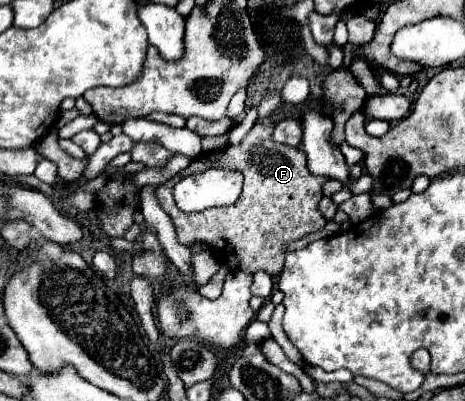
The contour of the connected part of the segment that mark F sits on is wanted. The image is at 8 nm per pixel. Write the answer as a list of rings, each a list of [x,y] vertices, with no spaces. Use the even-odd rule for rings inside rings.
[[[283,110],[273,112],[267,118],[261,118],[255,122],[255,126],[249,130],[249,134],[241,140],[237,146],[227,146],[221,152],[211,152],[207,156],[195,158],[183,172],[167,180],[163,186],[155,190],[155,196],[159,198],[159,204],[173,220],[177,238],[181,244],[191,246],[195,242],[207,242],[207,246],[221,254],[219,260],[223,266],[229,268],[229,272],[235,270],[247,270],[249,274],[255,274],[257,270],[267,272],[269,276],[277,276],[283,268],[285,252],[283,244],[303,238],[307,234],[319,232],[325,226],[325,218],[319,212],[319,202],[323,198],[321,186],[325,182],[323,176],[313,176],[307,170],[305,152],[293,146],[277,144],[273,142],[273,126],[285,118]],[[209,168],[229,168],[239,170],[245,176],[243,192],[237,198],[235,204],[225,208],[211,208],[207,212],[191,212],[185,214],[175,206],[173,200],[173,186],[197,172],[205,172]]]

